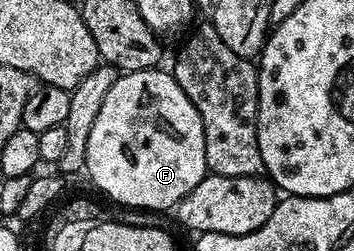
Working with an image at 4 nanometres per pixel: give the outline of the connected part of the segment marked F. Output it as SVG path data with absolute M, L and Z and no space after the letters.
M148 68L118 75L115 86L111 86L107 98L103 98L103 106L99 106L99 114L95 114L91 138L87 138L87 176L93 179L99 191L129 208L172 209L184 196L191 194L207 174L205 135L199 110L191 106L191 98L183 94L176 78L168 71L161 71Z

